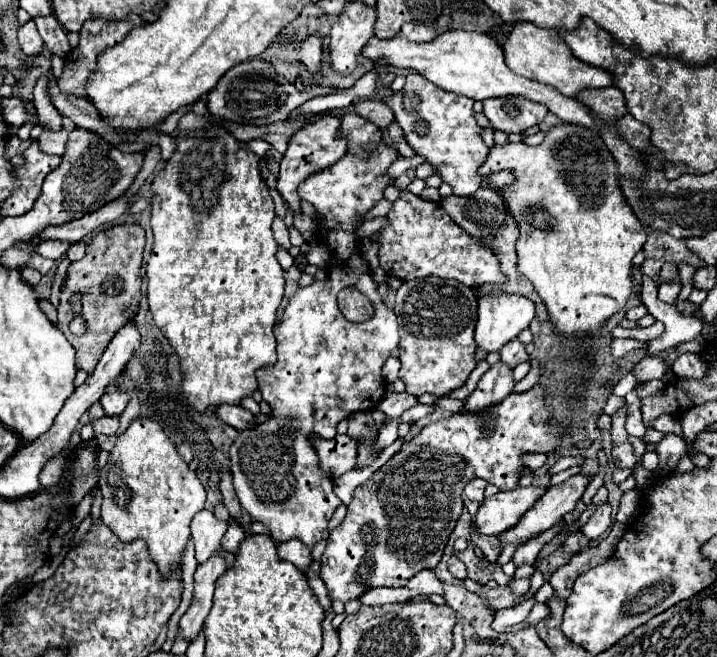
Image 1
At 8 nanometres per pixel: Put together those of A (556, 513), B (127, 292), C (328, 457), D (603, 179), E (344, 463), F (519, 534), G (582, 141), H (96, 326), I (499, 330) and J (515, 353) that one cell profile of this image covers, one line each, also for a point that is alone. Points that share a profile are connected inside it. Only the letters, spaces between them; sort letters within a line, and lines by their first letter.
A F
B H
C E
D G
I
J

